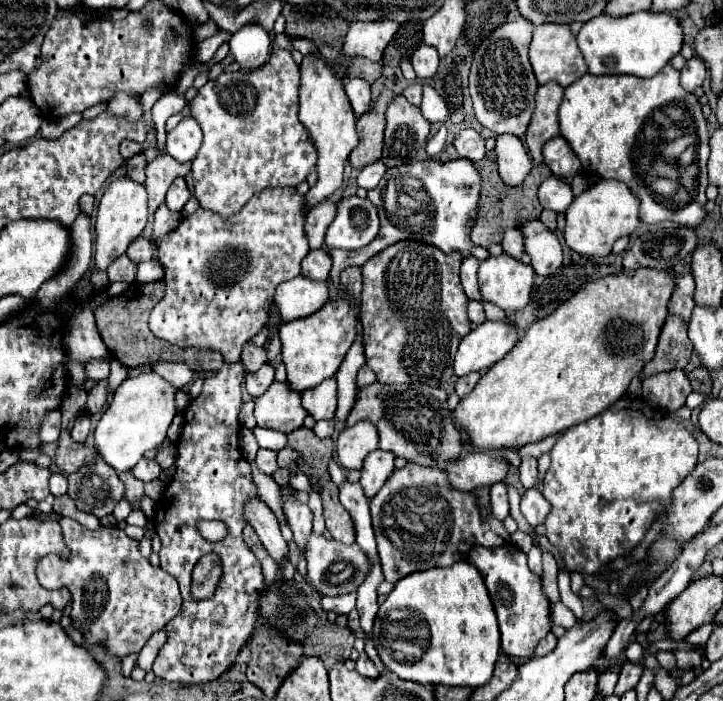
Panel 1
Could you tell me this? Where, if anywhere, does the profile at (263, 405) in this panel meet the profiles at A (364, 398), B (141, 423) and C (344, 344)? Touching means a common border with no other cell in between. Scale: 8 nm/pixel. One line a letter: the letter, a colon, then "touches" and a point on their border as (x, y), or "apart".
A: apart
B: apart
C: touches (290, 388)

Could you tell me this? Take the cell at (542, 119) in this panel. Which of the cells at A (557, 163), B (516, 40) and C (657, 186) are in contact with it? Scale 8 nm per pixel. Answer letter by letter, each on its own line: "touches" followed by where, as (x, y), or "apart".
A: touches (543, 146)
B: touches (533, 110)
C: touches (557, 112)

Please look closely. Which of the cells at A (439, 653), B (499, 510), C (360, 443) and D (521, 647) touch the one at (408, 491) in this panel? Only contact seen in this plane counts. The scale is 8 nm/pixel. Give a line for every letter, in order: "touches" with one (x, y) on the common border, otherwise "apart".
A: touches (429, 568)
B: touches (495, 517)
C: apart
D: touches (486, 547)

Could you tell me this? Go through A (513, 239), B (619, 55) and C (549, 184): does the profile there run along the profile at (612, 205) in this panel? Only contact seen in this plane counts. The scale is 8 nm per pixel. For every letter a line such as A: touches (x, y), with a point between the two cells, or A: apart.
A: apart
B: apart
C: touches (569, 205)

